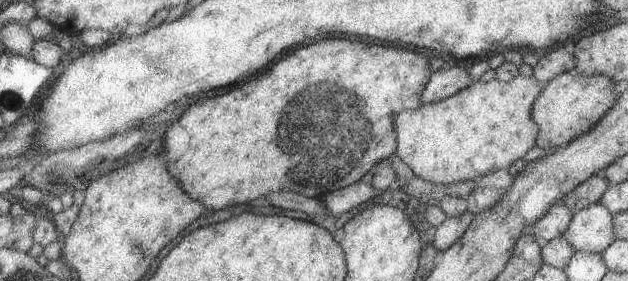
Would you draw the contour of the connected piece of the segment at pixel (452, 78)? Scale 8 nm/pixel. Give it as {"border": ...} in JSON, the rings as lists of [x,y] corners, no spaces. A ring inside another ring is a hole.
{"border":[[[456,66],[450,69],[442,70],[441,68],[432,73],[422,94],[420,94],[420,104],[438,102],[443,98],[452,96],[455,92],[467,88],[472,84],[468,72],[464,66]]]}

